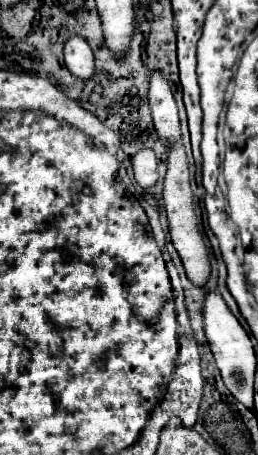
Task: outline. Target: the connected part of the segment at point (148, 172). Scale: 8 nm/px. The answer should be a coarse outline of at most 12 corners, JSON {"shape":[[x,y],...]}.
{"shape":[[142,150],[132,158],[136,182],[152,188],[158,182],[156,156]]}

